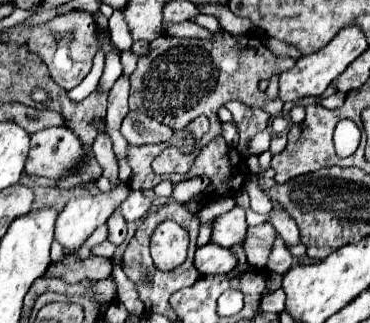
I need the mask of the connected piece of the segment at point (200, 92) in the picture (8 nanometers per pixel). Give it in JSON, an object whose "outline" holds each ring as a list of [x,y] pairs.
{"outline":[[[219,31],[215,33],[215,41],[203,41],[161,33],[155,41],[149,43],[149,53],[139,57],[137,69],[129,77],[133,87],[129,91],[129,109],[141,111],[175,131],[185,129],[199,115],[207,115],[213,123],[213,137],[217,137],[221,135],[221,119],[217,111],[227,101],[237,99],[249,107],[263,109],[271,117],[279,115],[283,101],[269,101],[267,105],[267,95],[259,89],[259,79],[271,79],[271,75],[283,73],[295,63],[295,59],[273,55],[265,47],[263,39],[253,35],[233,37],[227,31]]]}

